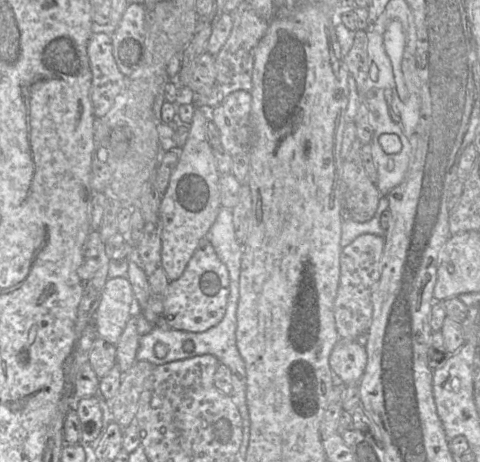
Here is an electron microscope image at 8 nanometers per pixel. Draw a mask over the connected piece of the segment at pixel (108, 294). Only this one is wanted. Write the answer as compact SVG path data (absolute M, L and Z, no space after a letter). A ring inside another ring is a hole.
M127 278L108 279L94 314L97 336L115 345L132 317L136 304L131 283Z

